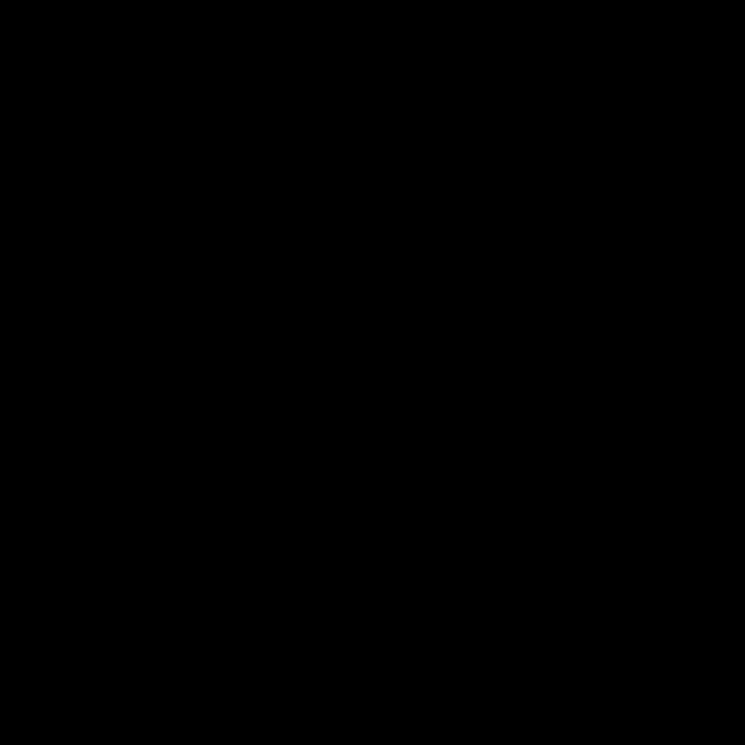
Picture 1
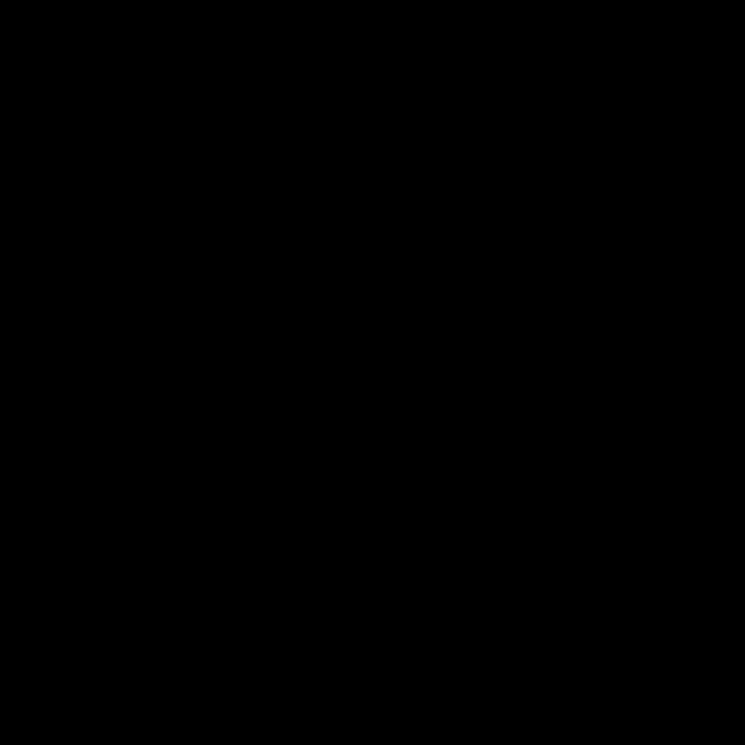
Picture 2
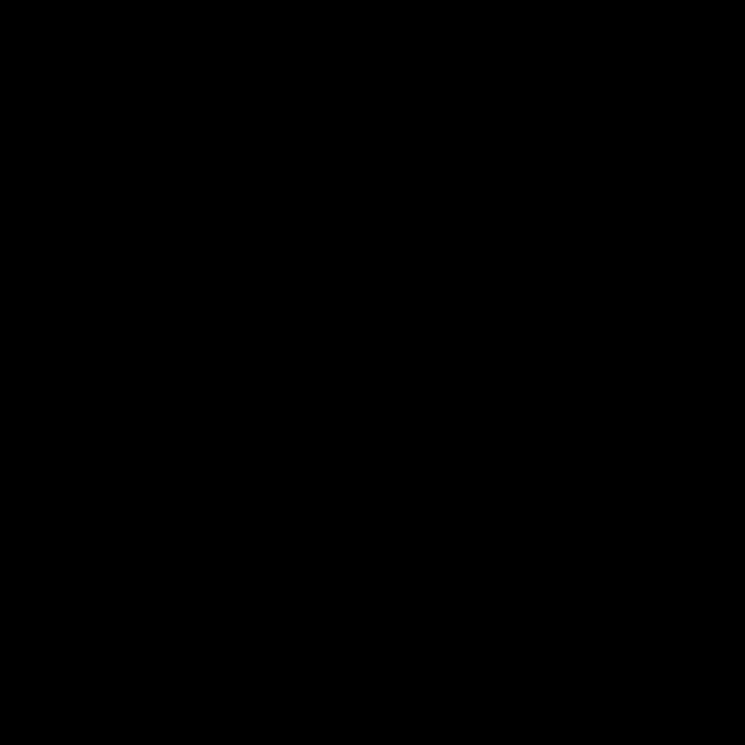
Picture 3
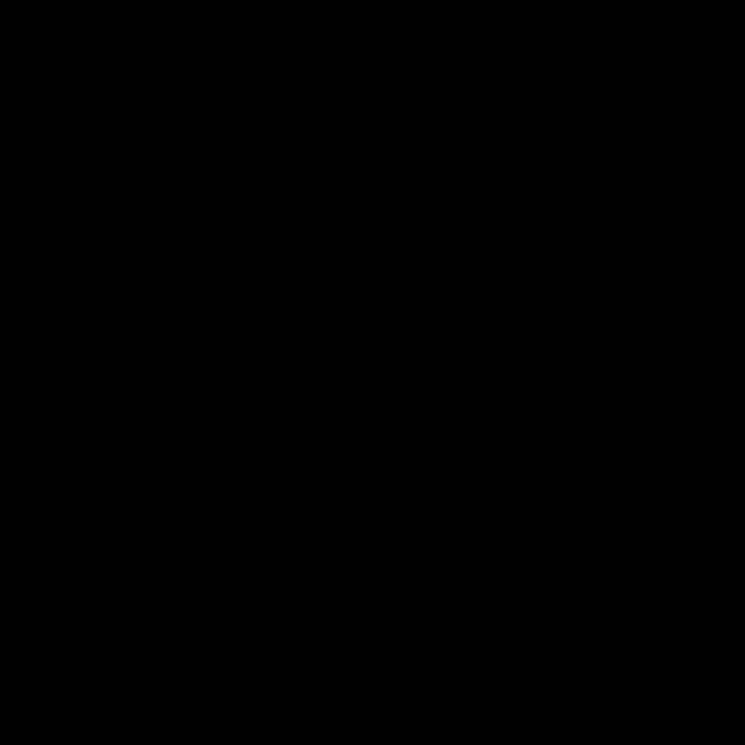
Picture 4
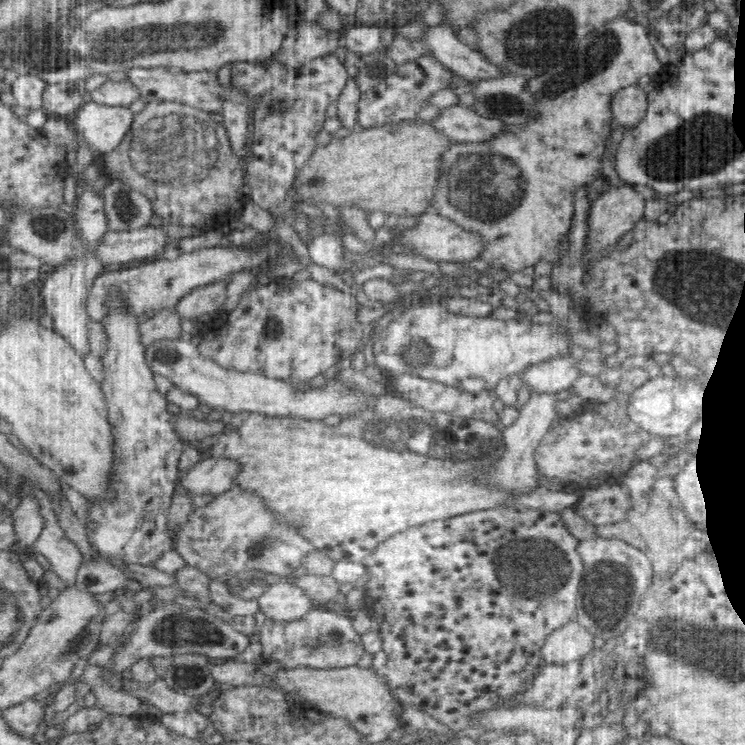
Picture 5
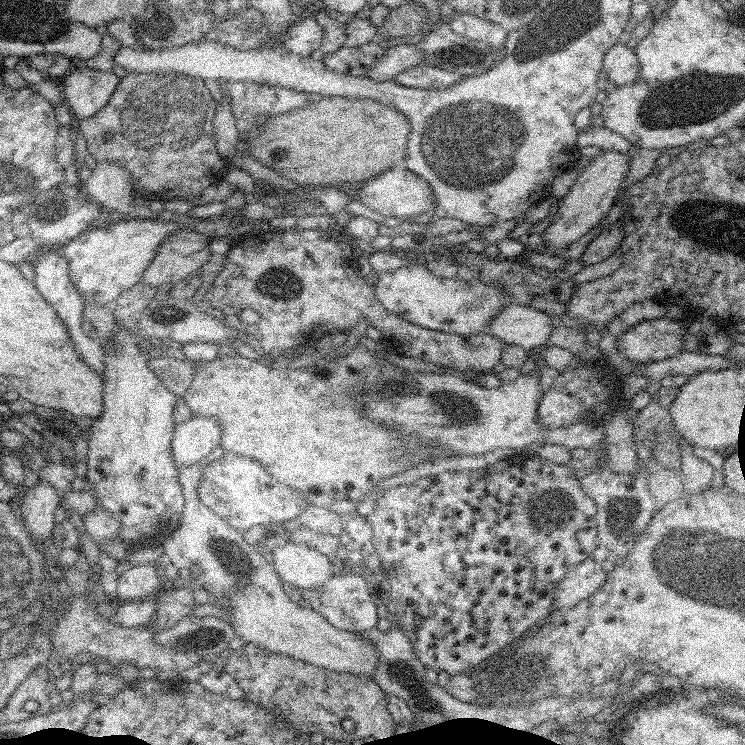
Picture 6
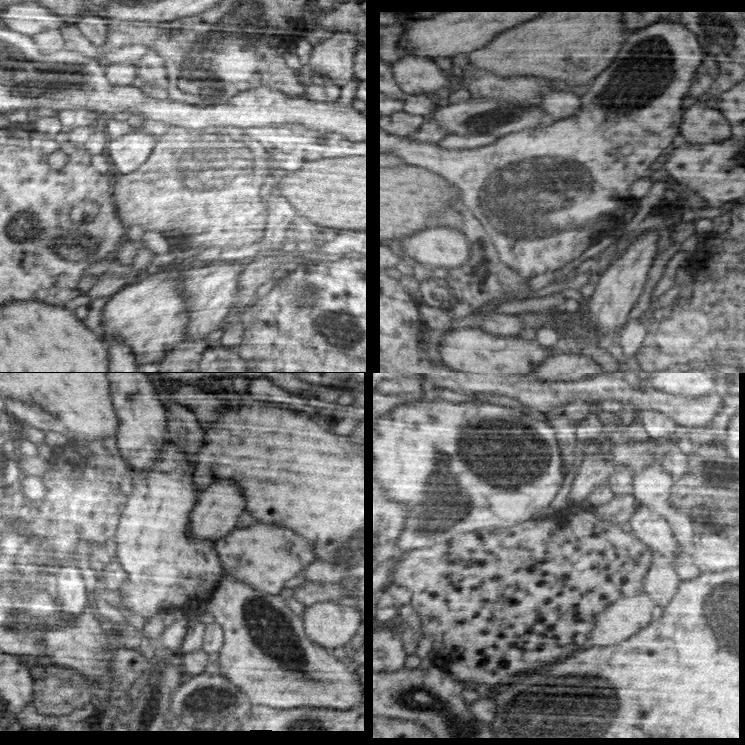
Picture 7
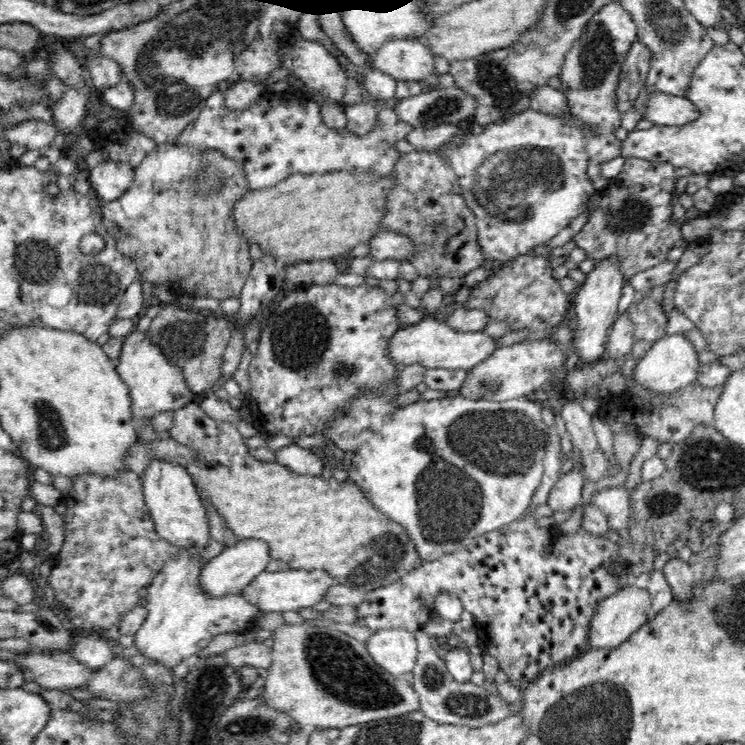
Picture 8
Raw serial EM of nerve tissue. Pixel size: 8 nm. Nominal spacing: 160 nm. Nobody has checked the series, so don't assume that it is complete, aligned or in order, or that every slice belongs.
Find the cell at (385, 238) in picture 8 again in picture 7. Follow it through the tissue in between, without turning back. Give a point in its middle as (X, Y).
(440, 247)

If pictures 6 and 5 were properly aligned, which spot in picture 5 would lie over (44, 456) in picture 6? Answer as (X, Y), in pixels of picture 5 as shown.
(23, 505)

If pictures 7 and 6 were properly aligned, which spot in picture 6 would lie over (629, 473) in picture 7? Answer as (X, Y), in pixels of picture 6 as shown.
(565, 430)

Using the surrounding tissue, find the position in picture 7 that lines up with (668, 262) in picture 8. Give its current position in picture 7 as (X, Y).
(677, 294)

